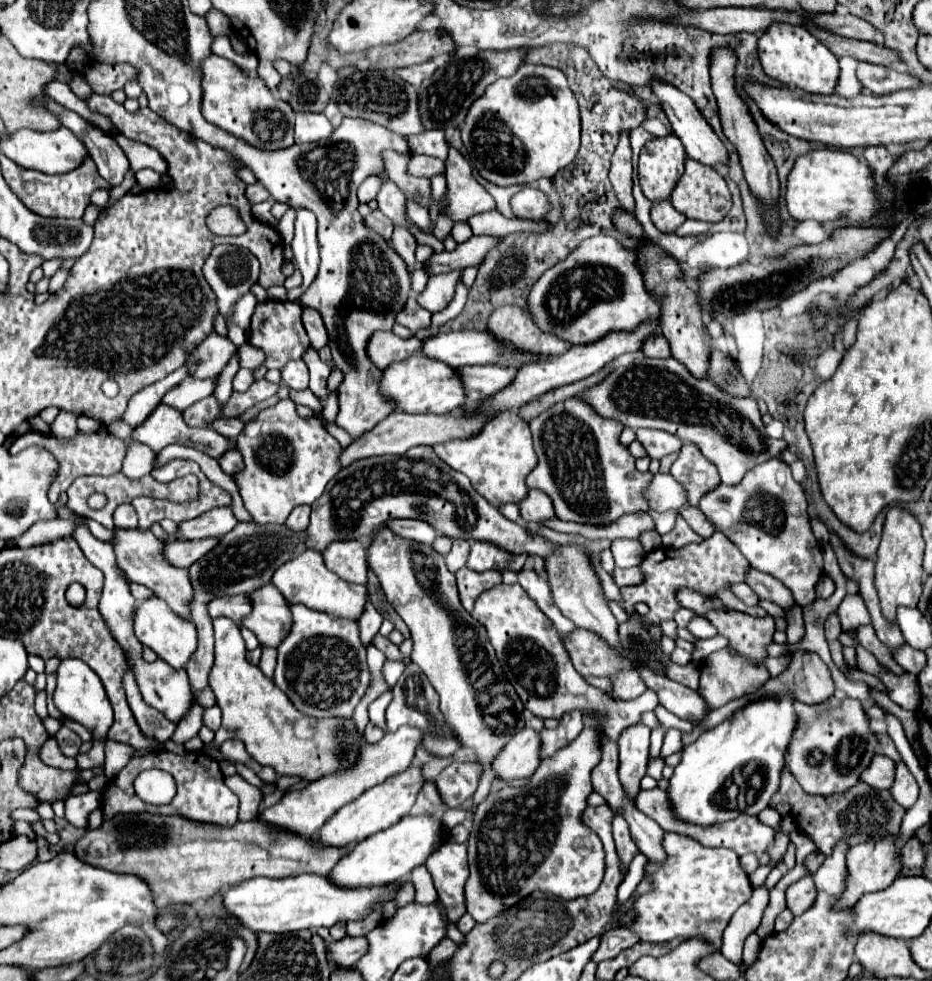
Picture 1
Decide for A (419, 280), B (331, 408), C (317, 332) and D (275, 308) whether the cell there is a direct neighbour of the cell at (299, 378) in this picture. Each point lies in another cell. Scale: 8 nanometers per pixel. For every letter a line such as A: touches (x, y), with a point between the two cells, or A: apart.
A: apart
B: apart
C: apart
D: touches (290, 360)

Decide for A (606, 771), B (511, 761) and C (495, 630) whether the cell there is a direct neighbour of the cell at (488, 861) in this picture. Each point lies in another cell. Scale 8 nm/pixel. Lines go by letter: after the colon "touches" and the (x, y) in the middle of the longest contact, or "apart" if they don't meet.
A: touches (597, 764)
B: touches (537, 768)
C: touches (603, 718)

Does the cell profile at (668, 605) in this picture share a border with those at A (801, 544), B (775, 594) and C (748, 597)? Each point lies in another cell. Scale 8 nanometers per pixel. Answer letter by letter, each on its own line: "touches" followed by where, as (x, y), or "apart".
A: touches (735, 546)
B: touches (746, 573)
C: touches (735, 582)

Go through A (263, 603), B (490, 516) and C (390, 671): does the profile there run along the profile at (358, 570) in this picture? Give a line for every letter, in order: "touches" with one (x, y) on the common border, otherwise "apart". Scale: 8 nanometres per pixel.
A: apart
B: touches (342, 541)
C: apart

